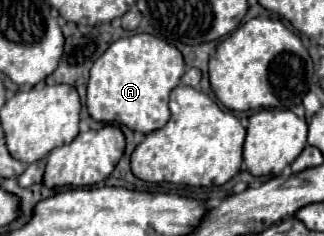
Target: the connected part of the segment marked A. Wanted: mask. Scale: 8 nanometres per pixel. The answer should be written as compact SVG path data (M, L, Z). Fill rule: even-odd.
M135 34L113 42L91 68L87 84L87 110L97 122L117 122L149 134L169 120L169 92L185 74L181 52L153 34Z

